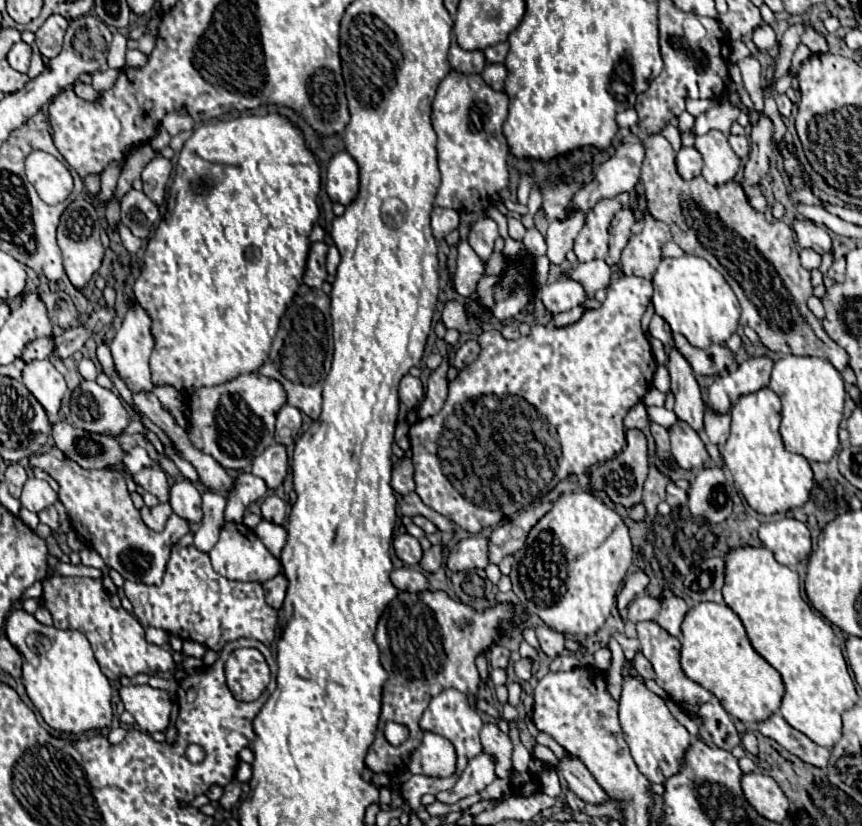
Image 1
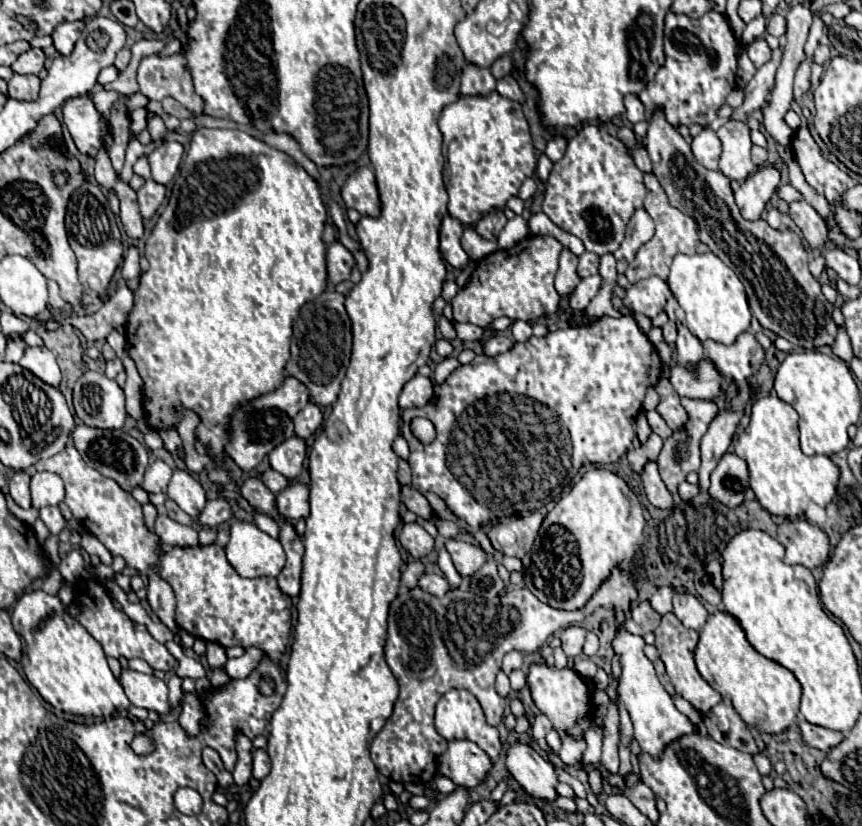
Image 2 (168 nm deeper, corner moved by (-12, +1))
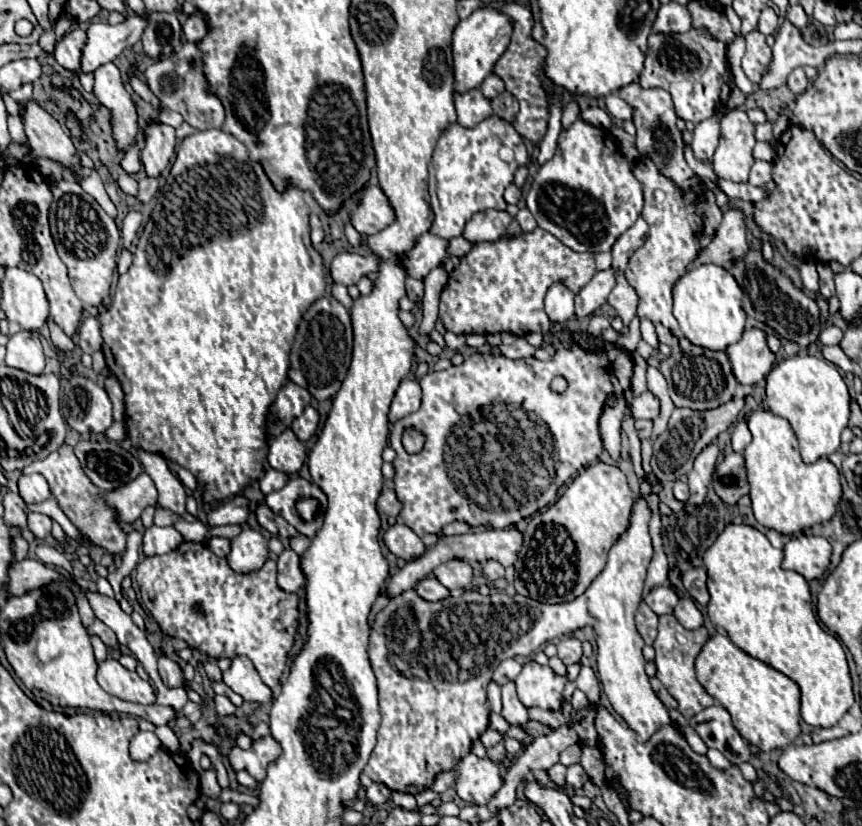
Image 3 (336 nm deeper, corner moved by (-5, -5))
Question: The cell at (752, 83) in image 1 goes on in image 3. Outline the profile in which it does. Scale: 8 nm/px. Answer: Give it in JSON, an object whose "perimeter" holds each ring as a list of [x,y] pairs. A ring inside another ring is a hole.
{"perimeter":[[[757,30],[749,32],[745,40],[747,40],[747,50],[743,56],[743,72],[753,84],[759,84],[761,74],[765,72],[771,60],[771,48],[765,44],[765,36]]]}

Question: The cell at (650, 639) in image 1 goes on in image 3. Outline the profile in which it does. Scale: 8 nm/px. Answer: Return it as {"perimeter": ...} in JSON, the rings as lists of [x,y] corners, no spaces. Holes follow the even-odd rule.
{"perimeter":[[[659,616],[659,634],[653,642],[655,648],[655,666],[657,666],[657,678],[661,680],[661,684],[667,688],[667,692],[677,700],[679,704],[679,712],[691,720],[695,714],[699,714],[701,710],[709,708],[715,700],[703,690],[703,686],[697,682],[695,678],[695,668],[693,662],[701,650],[701,646],[705,644],[705,640],[709,638],[705,626],[697,628],[697,630],[685,630],[675,616]]]}

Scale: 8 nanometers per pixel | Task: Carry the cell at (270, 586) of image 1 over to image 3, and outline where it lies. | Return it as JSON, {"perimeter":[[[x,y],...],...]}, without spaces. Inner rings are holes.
{"perimeter":[[[291,548],[283,550],[277,558],[277,584],[285,592],[299,592],[305,584],[299,556]]]}

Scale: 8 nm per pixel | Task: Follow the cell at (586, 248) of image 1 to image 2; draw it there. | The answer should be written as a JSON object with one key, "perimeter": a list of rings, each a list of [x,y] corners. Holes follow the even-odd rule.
{"perimeter":[[[584,124],[568,142],[564,156],[548,176],[542,212],[564,232],[578,236],[588,252],[616,252],[636,208],[642,208],[646,186],[628,148],[604,124]]]}

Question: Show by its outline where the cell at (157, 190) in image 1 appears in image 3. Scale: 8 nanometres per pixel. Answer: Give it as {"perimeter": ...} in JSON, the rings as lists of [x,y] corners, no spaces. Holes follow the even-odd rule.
{"perimeter":[[[149,124],[145,130],[145,148],[141,150],[141,162],[147,176],[159,178],[169,166],[175,154],[175,128],[165,124]]]}

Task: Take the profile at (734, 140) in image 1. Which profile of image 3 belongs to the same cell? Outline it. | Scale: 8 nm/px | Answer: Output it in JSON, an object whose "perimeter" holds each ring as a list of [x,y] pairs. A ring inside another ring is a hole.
{"perimeter":[[[755,160],[753,166],[751,166],[749,184],[753,184],[753,186],[763,186],[769,178],[771,178],[771,164],[769,164],[769,162],[763,162],[763,160]]]}

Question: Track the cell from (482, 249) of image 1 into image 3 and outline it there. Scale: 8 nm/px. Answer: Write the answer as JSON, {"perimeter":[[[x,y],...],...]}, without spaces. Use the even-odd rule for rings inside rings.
{"perimeter":[[[495,210],[481,212],[467,222],[463,236],[471,242],[493,242],[505,232],[511,220],[513,218],[507,212],[495,212]]]}

